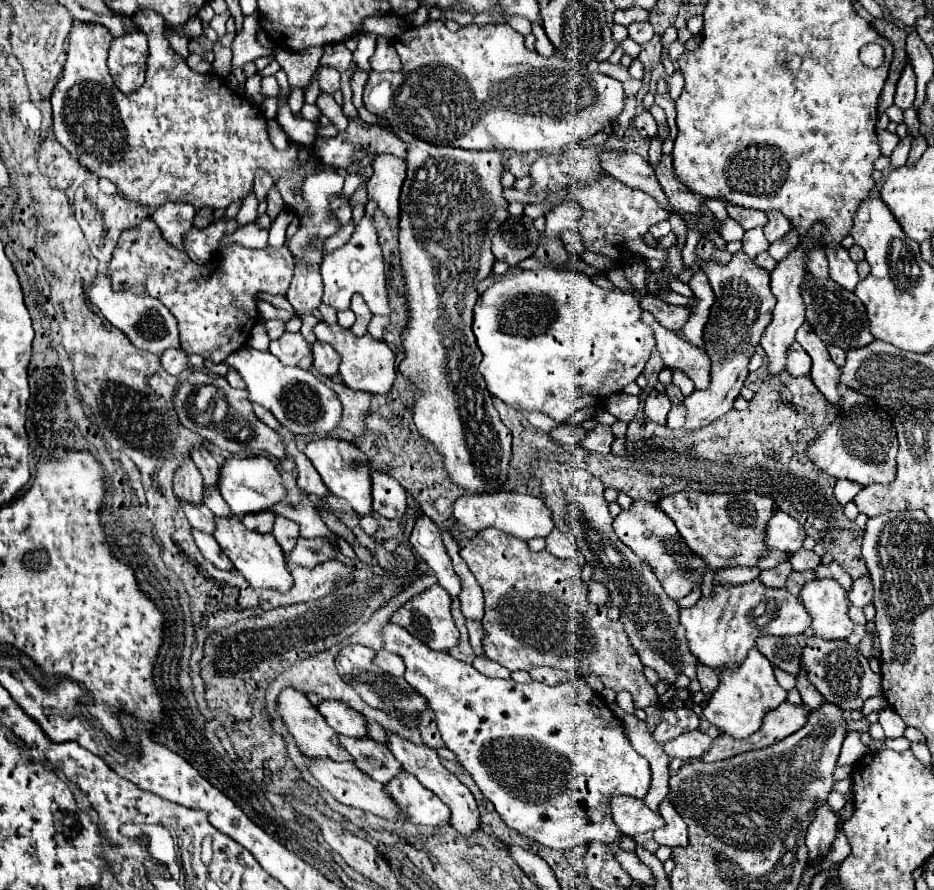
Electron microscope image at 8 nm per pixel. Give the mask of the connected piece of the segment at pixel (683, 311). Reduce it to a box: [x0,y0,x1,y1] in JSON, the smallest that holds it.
[639,294,689,332]

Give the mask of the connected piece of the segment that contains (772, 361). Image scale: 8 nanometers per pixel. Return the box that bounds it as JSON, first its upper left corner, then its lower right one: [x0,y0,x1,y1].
[761,222,825,376]

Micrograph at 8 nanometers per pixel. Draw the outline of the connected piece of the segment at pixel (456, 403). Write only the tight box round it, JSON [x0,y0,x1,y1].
[397,132,511,494]

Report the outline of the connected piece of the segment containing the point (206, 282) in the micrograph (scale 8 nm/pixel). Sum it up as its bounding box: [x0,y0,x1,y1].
[107,218,293,364]

